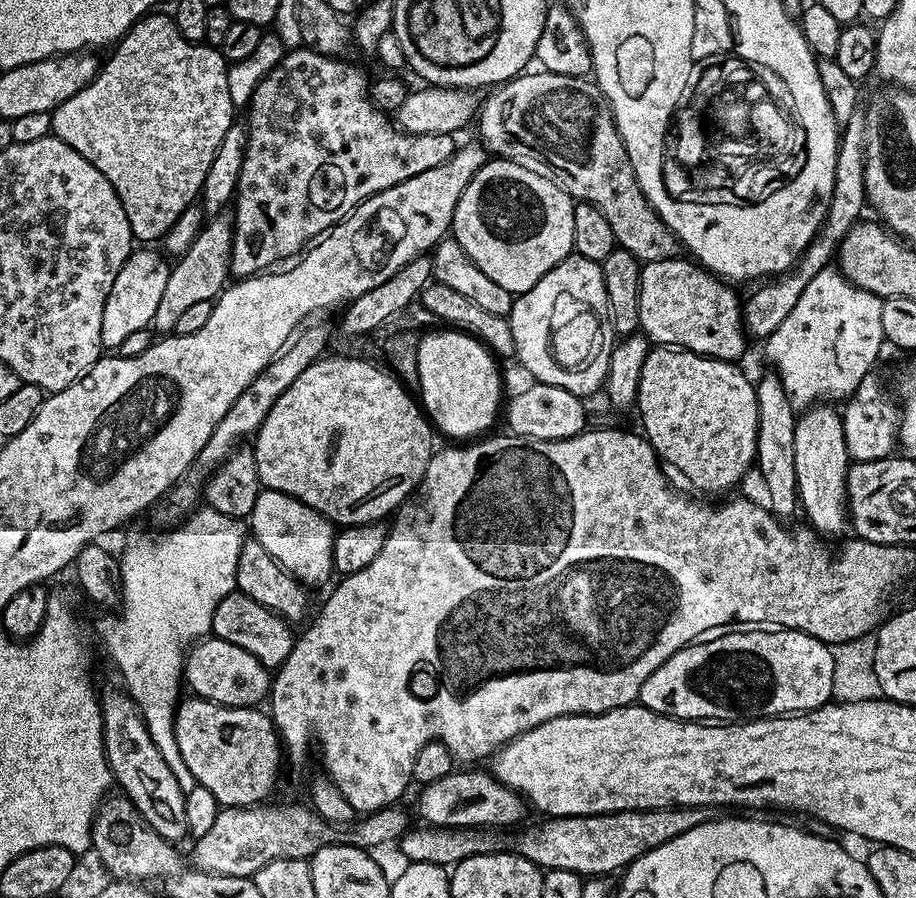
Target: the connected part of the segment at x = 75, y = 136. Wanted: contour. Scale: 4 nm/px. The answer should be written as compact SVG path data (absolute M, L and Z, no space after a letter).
M149 14L140 17L136 25L111 49L112 57L101 63L95 78L85 88L78 90L78 94L74 94L74 98L66 98L66 102L58 105L55 112L52 113L51 135L66 142L66 146L78 150L78 154L82 154L82 158L89 160L108 179L110 186L114 186L114 190L122 202L122 210L126 210L126 218L130 222L132 235L140 242L163 241L164 236L172 229L174 222L178 222L182 213L197 203L200 188L206 182L206 170L210 170L210 162L214 162L214 154L218 154L218 146L222 146L222 138L226 138L226 130L230 130L230 126L234 122L234 116L232 116L234 107L227 86L227 72L230 64L220 53L219 47L207 42L182 38L175 19L171 15L156 15Z

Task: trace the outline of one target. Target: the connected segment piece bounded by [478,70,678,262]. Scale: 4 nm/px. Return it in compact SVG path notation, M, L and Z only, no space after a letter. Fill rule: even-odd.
M525 71L512 80L507 80L495 90L489 91L488 97L483 97L478 109L479 139L483 147L493 157L526 166L526 170L534 170L534 174L542 174L542 178L557 184L573 201L593 204L598 210L602 210L606 222L610 222L610 230L614 230L617 245L634 254L637 260L647 262L673 259L677 255L677 238L658 218L658 214L642 194L630 166L630 158L616 129L612 107L600 87L582 76L532 71Z

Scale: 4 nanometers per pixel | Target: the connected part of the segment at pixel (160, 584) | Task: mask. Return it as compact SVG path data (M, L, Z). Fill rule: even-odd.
M200 506L179 526L165 532L168 533L157 540L147 540L146 537L140 536L125 546L124 553L119 553L122 574L122 599L118 609L120 617L110 621L101 630L100 636L104 639L105 654L116 663L117 670L124 675L123 687L132 697L132 701L140 707L140 717L148 721L154 746L162 750L162 758L168 756L166 766L174 770L178 786L182 786L182 790L187 794L191 788L197 787L197 782L194 774L190 774L186 762L182 760L182 754L178 750L178 738L174 734L176 706L182 699L180 684L182 688L184 658L193 644L211 633L214 610L218 610L218 602L237 591L238 554L246 539L246 524L243 519Z

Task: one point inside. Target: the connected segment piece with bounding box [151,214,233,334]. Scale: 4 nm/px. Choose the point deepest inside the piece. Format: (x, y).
(203, 271)

